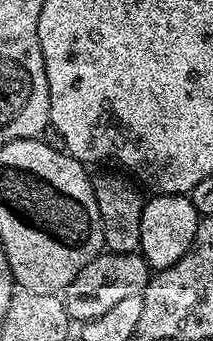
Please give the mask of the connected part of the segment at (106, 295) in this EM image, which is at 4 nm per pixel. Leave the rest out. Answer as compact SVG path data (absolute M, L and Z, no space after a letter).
M103 251L72 282L66 287L64 299L66 301L66 313L71 321L85 322L100 318L100 314L108 314L116 302L124 298L141 296L150 282L152 269L146 262L146 257L138 252L116 253Z

